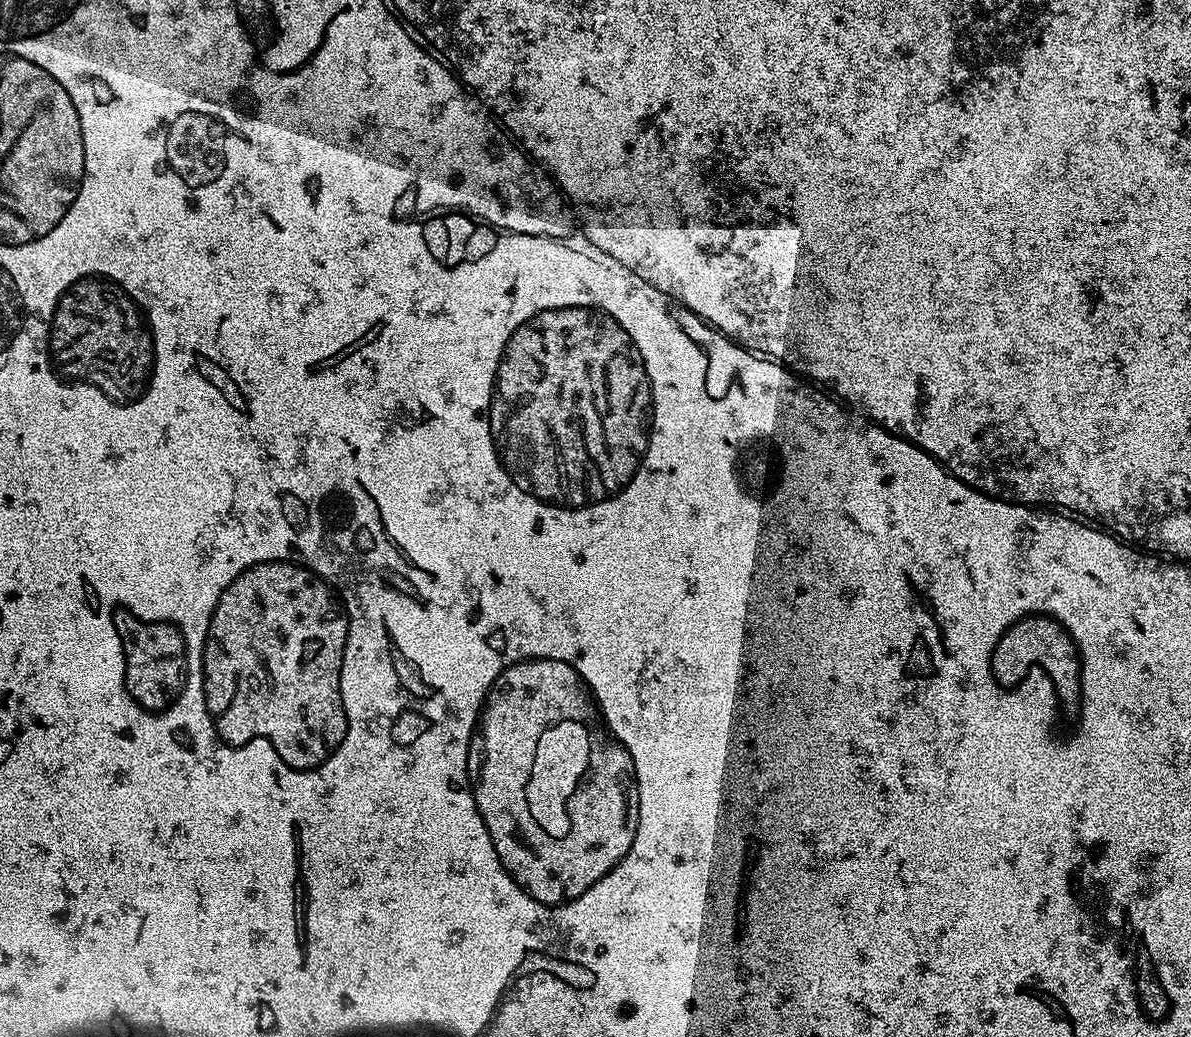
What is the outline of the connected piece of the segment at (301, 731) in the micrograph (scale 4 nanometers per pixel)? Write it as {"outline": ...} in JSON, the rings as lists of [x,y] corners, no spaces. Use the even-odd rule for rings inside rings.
{"outline":[[[269,560],[266,564],[255,564],[253,568],[247,568],[242,574],[238,574],[238,578],[234,578],[234,582],[230,582],[230,586],[226,586],[226,590],[220,595],[220,600],[216,604],[216,609],[212,615],[212,621],[208,627],[208,637],[204,643],[204,693],[206,694],[206,706],[209,714],[212,715],[212,721],[216,727],[216,732],[219,734],[221,741],[226,744],[249,744],[254,738],[265,736],[273,746],[278,750],[278,754],[283,756],[285,760],[291,762],[297,769],[303,770],[306,768],[317,768],[323,764],[325,758],[339,746],[344,737],[346,721],[344,719],[344,703],[340,697],[340,679],[342,678],[342,662],[344,661],[344,647],[348,641],[348,617],[337,597],[334,595],[333,589],[329,588],[325,581],[321,580],[315,572],[311,572],[309,568],[303,567],[295,562],[287,560]]]}

